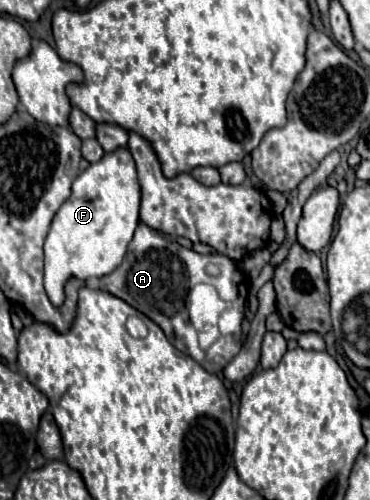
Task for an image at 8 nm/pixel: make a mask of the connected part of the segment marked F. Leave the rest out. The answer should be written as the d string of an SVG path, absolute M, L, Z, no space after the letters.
M128 149L106 153L74 179L72 195L56 211L44 243L44 289L54 307L64 303L64 287L72 277L80 281L104 277L124 261L128 243L138 227L138 207L140 185L136 163Z

